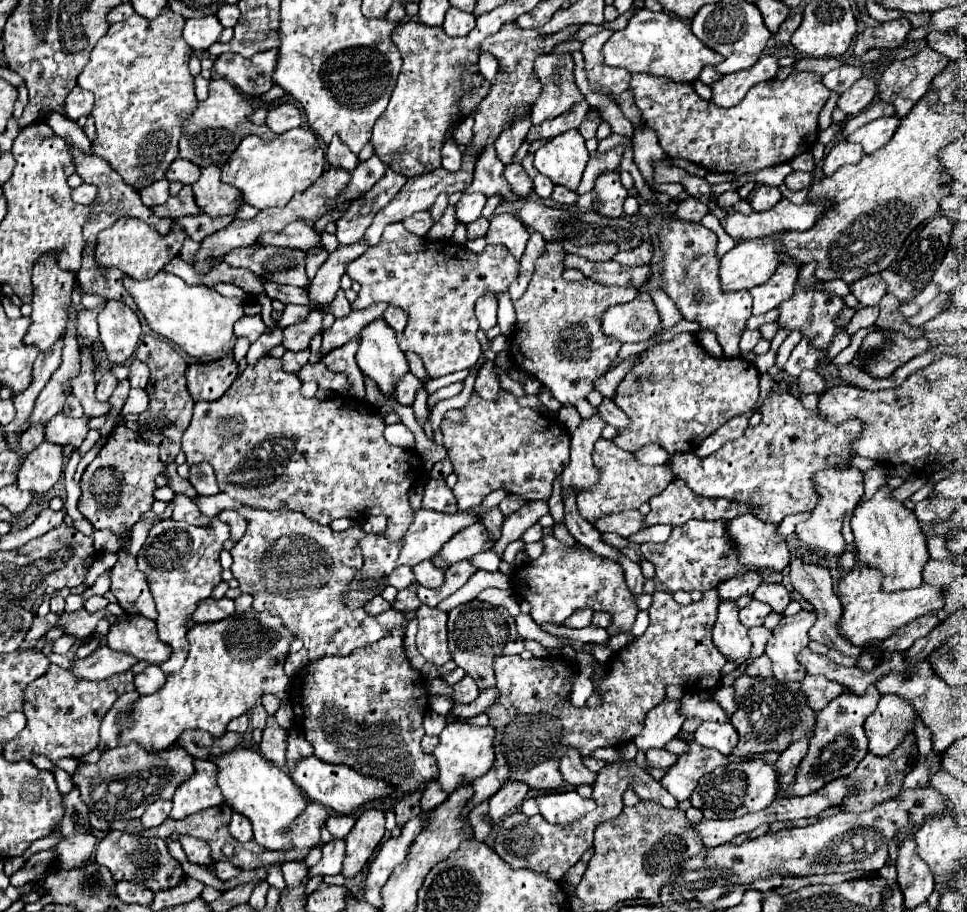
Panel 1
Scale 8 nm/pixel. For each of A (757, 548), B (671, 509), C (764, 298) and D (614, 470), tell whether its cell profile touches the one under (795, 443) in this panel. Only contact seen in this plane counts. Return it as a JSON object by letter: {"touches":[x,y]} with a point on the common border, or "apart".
{"A":{"touches":[763,520]},"B":{"touches":[711,497]},"C":"apart","D":{"touches":[670,470]}}

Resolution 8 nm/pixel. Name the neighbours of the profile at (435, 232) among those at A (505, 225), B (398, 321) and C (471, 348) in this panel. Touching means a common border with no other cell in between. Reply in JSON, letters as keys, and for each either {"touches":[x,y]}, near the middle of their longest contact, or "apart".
{"A":"apart","B":"apart","C":{"touches":[436,240]}}

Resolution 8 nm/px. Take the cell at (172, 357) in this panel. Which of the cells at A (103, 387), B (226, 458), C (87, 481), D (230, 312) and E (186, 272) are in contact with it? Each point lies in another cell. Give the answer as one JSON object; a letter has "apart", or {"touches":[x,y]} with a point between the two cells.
{"A":"apart","B":{"touches":[188,426]},"C":{"touches":[155,444]},"D":{"touches":[170,343]},"E":"apart"}

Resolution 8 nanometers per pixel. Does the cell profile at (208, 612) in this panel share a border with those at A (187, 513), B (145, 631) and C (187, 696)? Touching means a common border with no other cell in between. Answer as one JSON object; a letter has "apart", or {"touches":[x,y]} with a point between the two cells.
{"A":"apart","B":"apart","C":{"touches":[216,620]}}

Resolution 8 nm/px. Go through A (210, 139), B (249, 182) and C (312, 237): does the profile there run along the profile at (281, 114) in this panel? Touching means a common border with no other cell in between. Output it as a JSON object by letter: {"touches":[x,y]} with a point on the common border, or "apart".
{"A":{"touches":[271,129]},"B":{"touches":[291,129]},"C":"apart"}

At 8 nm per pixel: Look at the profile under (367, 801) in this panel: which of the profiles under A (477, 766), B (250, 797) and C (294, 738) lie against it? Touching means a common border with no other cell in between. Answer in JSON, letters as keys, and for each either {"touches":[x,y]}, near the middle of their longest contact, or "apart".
{"A":"apart","B":{"touches":[297,785]},"C":{"touches":[300,760]}}

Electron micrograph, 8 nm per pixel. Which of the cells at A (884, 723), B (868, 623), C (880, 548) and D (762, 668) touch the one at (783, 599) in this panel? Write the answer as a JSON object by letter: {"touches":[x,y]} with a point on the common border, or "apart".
{"A":"apart","B":"apart","C":"apart","D":"apart"}

